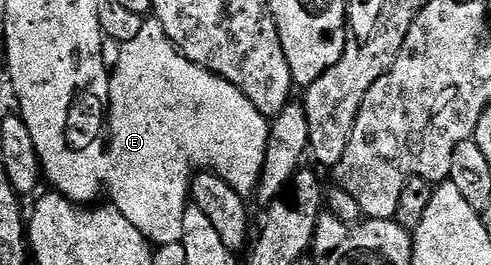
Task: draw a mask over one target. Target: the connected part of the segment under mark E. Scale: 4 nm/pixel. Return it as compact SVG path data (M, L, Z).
M147 19L140 34L132 42L121 45L117 51L119 51L118 61L115 64L113 61L110 77L108 159L104 164L104 188L107 193L110 191L109 203L116 210L120 210L120 214L124 214L124 218L128 218L128 222L132 222L132 226L136 226L136 230L140 230L140 234L144 234L144 238L150 241L151 245L176 244L186 233L184 214L187 204L192 200L192 185L197 173L212 172L215 176L224 178L224 182L228 182L228 186L232 186L232 190L242 193L243 197L250 198L257 193L266 161L266 147L270 142L270 124L267 117L262 116L260 110L256 110L256 106L252 106L252 102L248 102L248 98L244 98L244 94L240 94L240 90L236 90L236 86L232 86L232 82L228 82L216 74L196 66L196 62L184 58L184 54L170 41L168 34L164 34L164 26L160 26L158 20Z

